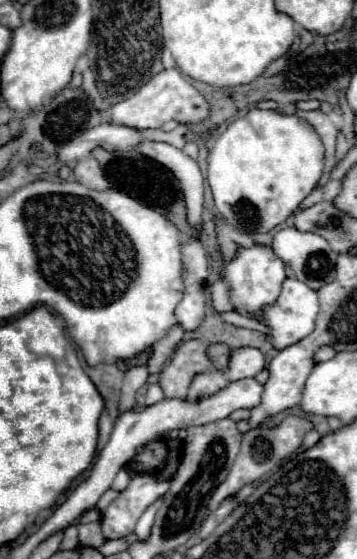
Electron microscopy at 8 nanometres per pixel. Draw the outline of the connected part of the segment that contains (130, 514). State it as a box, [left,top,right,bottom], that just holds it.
[101,474,169,540]

